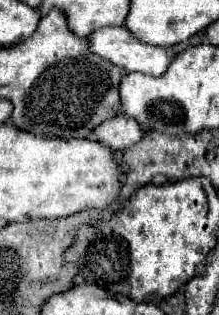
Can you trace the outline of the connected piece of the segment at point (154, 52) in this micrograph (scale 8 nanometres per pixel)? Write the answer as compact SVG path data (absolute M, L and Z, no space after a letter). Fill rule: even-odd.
M107 26L89 34L89 50L125 72L143 72L159 76L171 64L165 48L139 42L125 26Z

